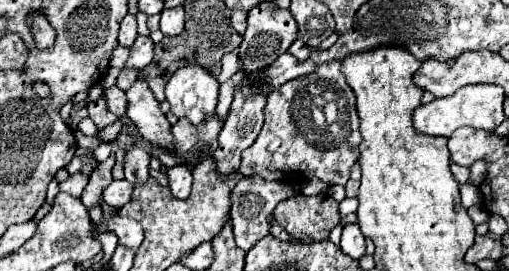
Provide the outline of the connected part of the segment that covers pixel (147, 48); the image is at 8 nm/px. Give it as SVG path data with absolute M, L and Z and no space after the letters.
M138 37L134 41L134 45L130 47L130 57L126 61L126 69L144 69L146 65L150 65L152 61L152 53L154 53L154 43L150 41L150 37Z

